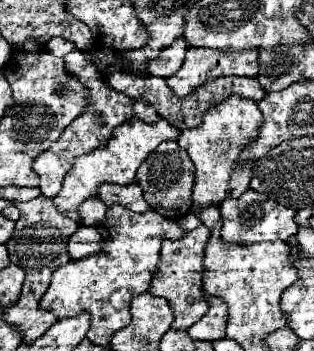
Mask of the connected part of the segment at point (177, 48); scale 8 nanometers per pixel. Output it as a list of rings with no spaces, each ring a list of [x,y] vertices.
[[[177,39],[171,47],[163,49],[159,53],[157,59],[153,59],[149,65],[147,65],[147,71],[155,77],[169,77],[173,75],[175,71],[179,71],[179,67],[183,65],[183,57],[185,57],[185,51],[187,51],[187,45],[181,39]]]

